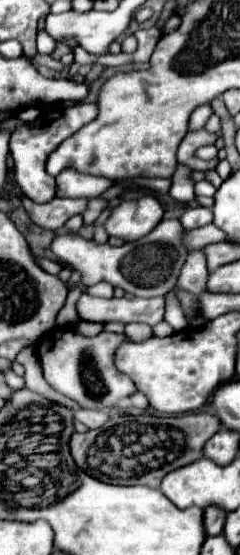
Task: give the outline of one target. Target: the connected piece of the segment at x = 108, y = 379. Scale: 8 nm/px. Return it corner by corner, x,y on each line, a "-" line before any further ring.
56,327
36,343
36,355
42,363
44,379
52,389
74,399
84,409
102,409
136,393
136,383
114,365
116,349
124,341
128,341
126,333
100,331
96,337
86,337
72,327

